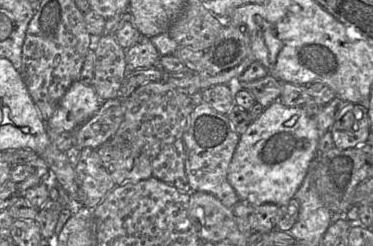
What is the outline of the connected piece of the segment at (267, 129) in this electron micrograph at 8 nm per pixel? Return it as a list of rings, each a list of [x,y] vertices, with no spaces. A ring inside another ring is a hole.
[[[275,101],[266,107],[261,116],[251,122],[245,133],[240,136],[228,168],[227,179],[236,191],[238,201],[245,201],[252,205],[271,203],[278,207],[287,204],[294,198],[311,162],[316,157],[320,136],[314,116],[309,116],[303,107],[288,107],[280,101]]]

